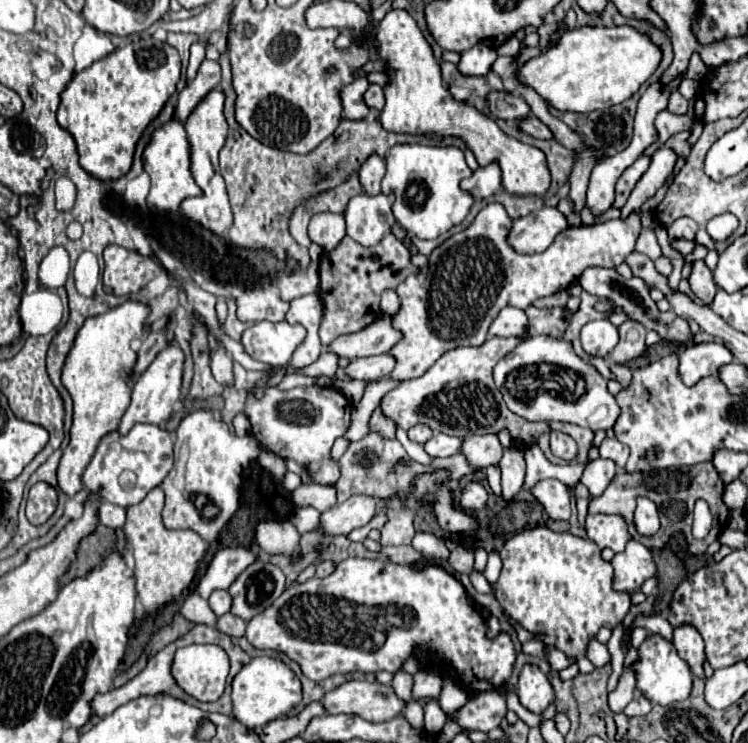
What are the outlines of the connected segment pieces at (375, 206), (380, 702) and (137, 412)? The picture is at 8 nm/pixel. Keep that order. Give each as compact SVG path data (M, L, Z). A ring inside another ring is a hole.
M360 193L350 199L346 207L346 233L364 247L382 241L394 225L392 215L394 195L366 195Z
M346 681L334 691L326 693L324 707L328 713L350 713L360 715L366 721L382 723L400 715L406 707L390 685L382 685L378 681Z
M168 345L166 349L162 349L156 359L148 365L148 369L138 377L138 381L134 383L134 391L132 391L132 403L126 409L118 431L122 435L126 435L136 423L154 423L160 425L164 423L172 411L174 405L180 401L180 387L182 387L182 375L184 375L184 351L178 345Z

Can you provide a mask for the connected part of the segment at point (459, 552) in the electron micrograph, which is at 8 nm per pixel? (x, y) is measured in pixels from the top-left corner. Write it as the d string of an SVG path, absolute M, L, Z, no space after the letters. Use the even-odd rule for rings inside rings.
M458 545L452 555L450 555L450 565L456 573L470 573L472 571L472 565L474 565L474 551L468 549L468 547L462 547Z

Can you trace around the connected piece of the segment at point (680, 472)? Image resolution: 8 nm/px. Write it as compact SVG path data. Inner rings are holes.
M696 463L686 469L662 469L662 471L650 471L650 473L626 473L624 471L624 473L618 473L614 477L614 481L608 485L608 489L588 505L588 513L620 513L628 521L632 537L644 545L648 543L650 549L664 547L674 531L682 531L688 541L688 551L694 555L702 555L702 553L706 553L708 545L718 539L720 531L728 525L730 509L722 501L722 495L724 495L724 483L712 463ZM638 497L648 497L658 505L660 529L652 537L640 535L632 523ZM698 499L704 499L708 503L712 517L714 517L714 525L712 525L708 537L704 537L700 541L692 537L692 513L694 513L694 503Z

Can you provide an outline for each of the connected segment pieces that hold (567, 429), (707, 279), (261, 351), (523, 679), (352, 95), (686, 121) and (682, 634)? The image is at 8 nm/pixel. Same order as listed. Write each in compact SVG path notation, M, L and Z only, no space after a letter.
M548 423L552 431L564 431L570 437L574 437L578 441L578 457L574 459L574 463L586 463L588 461L588 451L592 449L592 441L594 441L594 431L586 429L586 427L578 427L572 423Z
M704 259L700 261L694 261L692 265L692 273L688 277L688 283L690 283L690 289L694 291L694 295L710 307L710 303L714 301L714 295L716 295L716 285L712 281L712 271L706 267Z
M260 321L244 331L242 345L248 355L270 367L282 367L290 361L294 349L304 341L306 329L288 321Z
M524 665L518 679L518 697L528 711L540 715L554 701L554 689L536 665Z
M358 77L356 81L352 81L350 85L346 85L342 89L340 97L342 97L342 107L344 107L346 119L366 119L370 115L370 109L366 107L366 103L362 99L368 85L370 83L366 77Z
M667 109L661 111L654 123L659 139L650 145L641 156L651 155L654 151L662 147L673 134L689 130L693 123L694 121L688 115L674 115Z
M690 625L674 627L672 643L674 643L678 655L690 665L692 673L698 677L704 677L704 671L702 671L704 641L702 641L702 635L696 631L696 627L690 627Z

